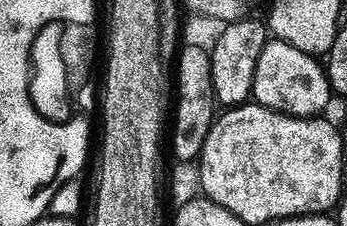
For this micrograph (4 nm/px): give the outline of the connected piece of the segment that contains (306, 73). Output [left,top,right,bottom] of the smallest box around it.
[252,37,331,118]

